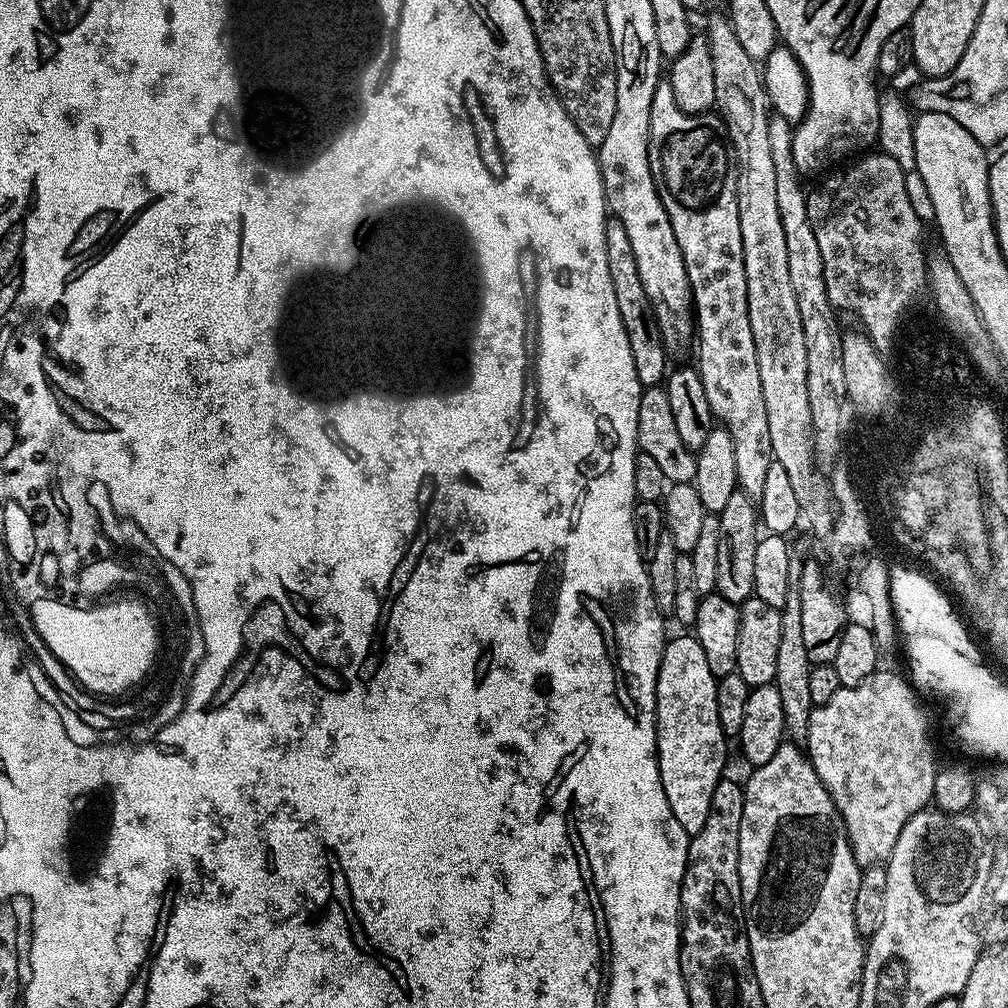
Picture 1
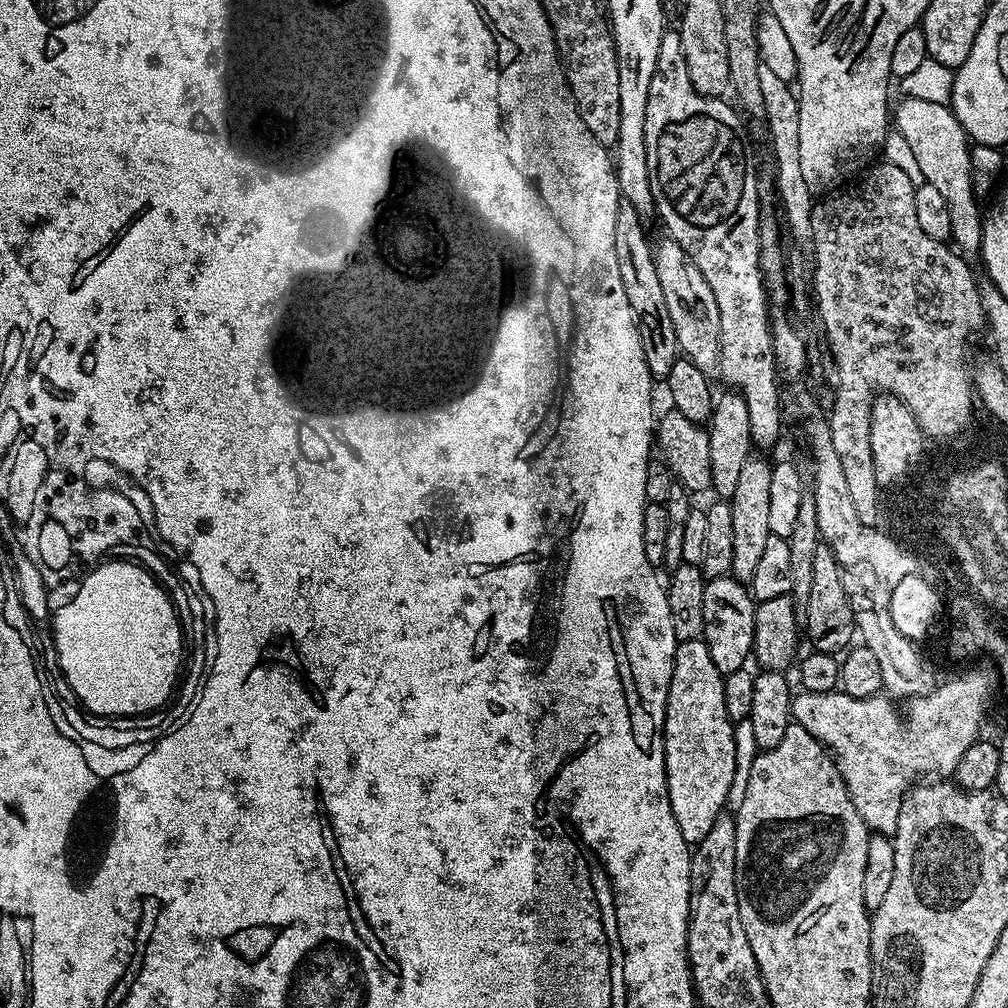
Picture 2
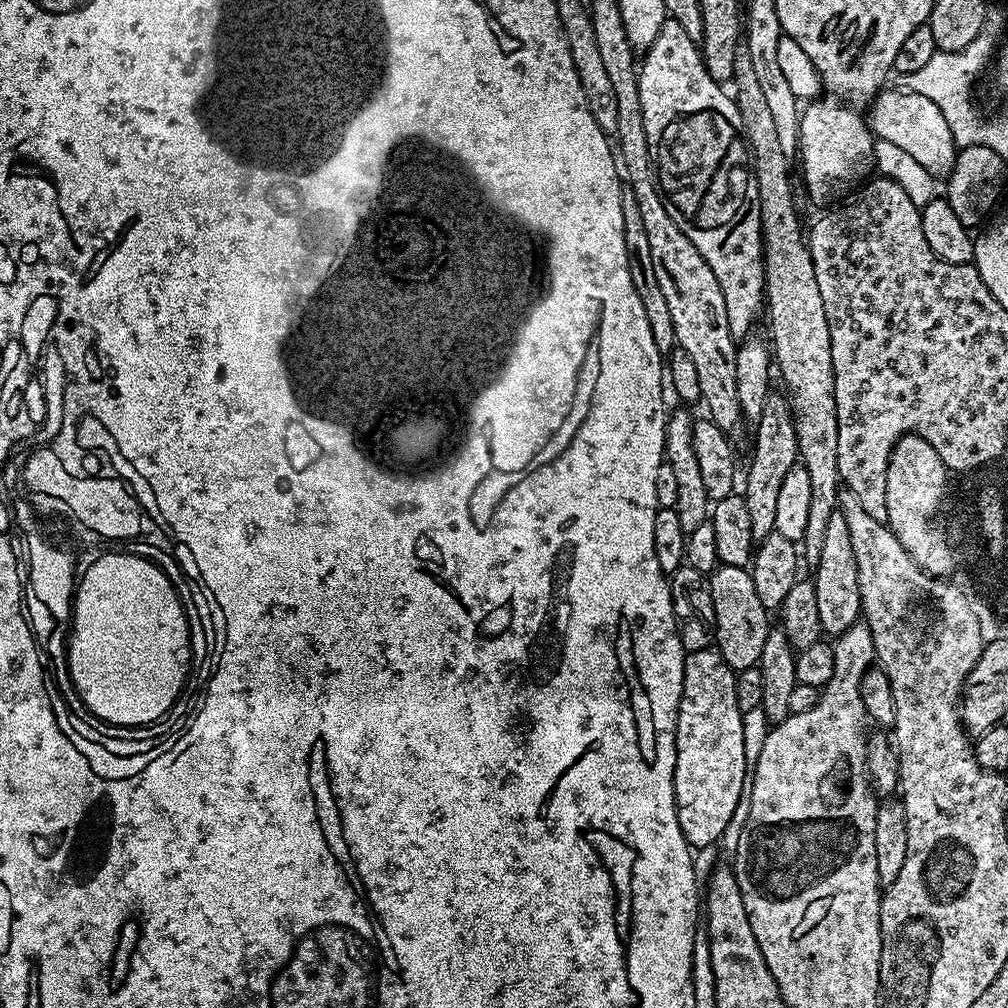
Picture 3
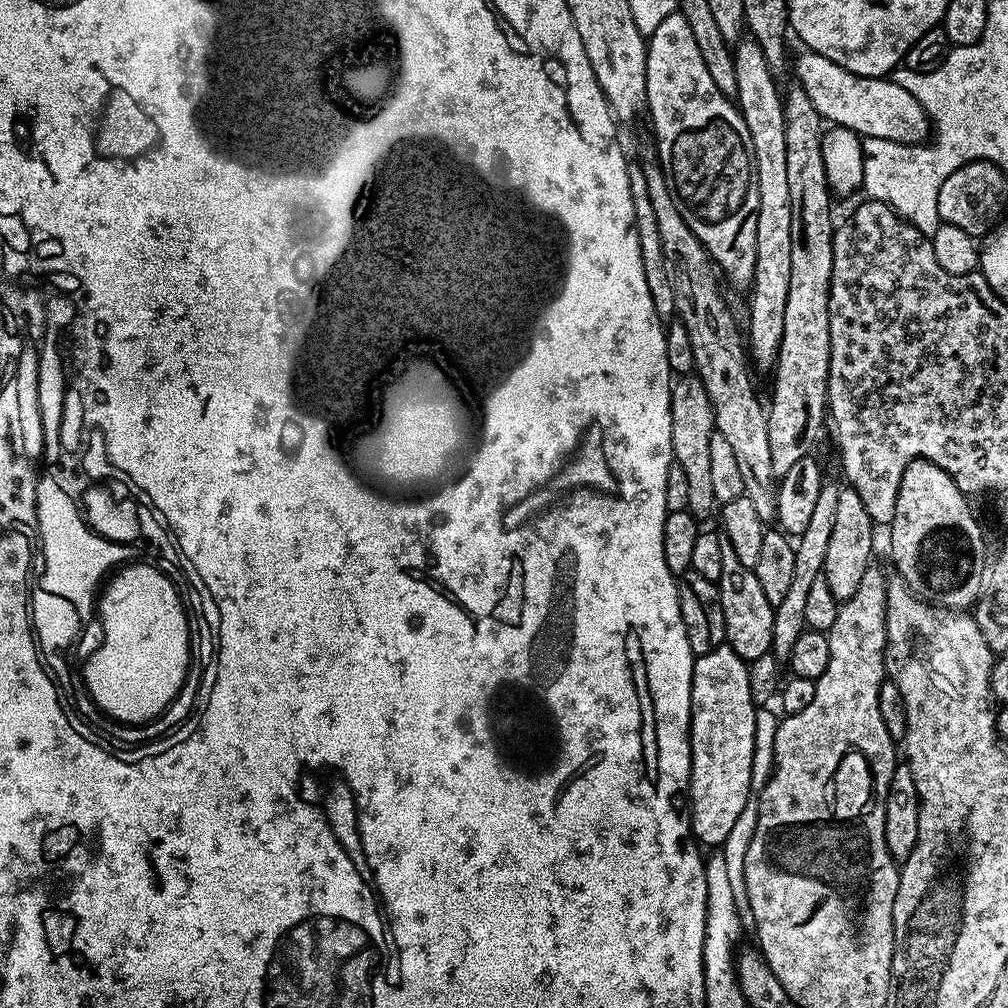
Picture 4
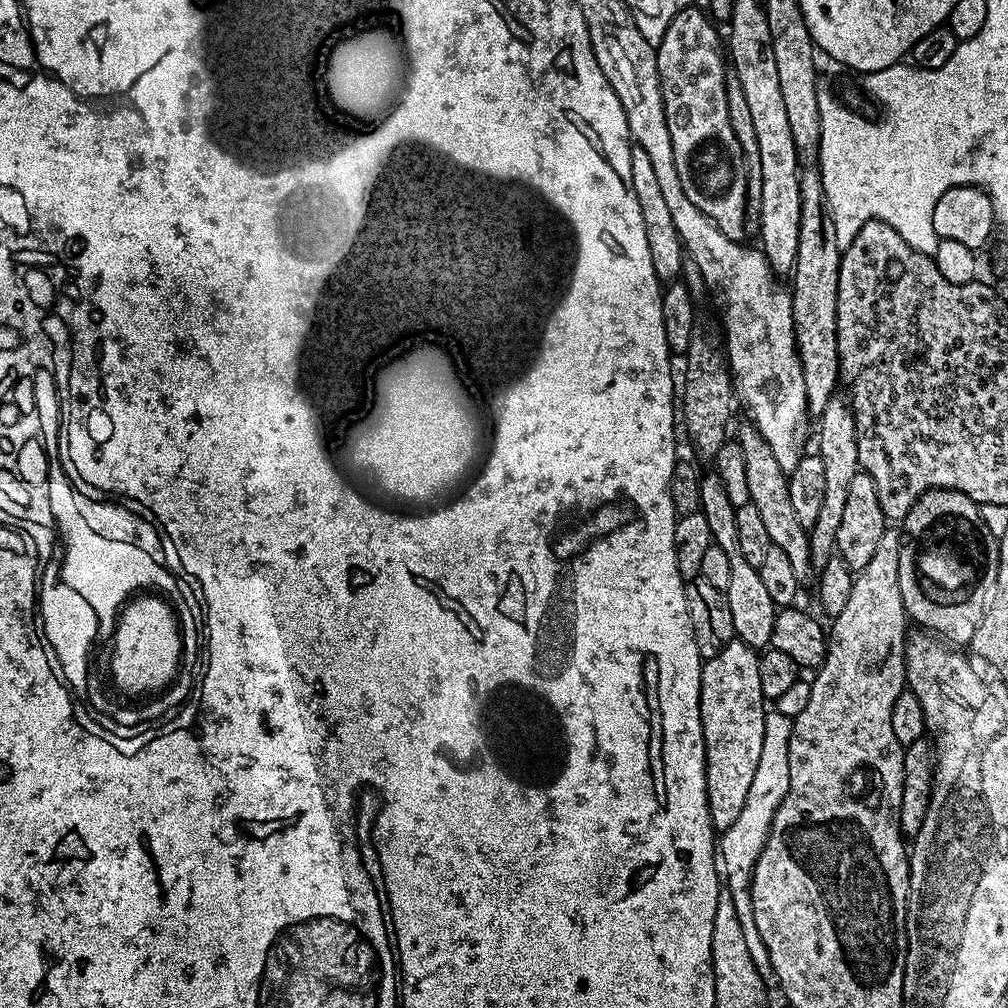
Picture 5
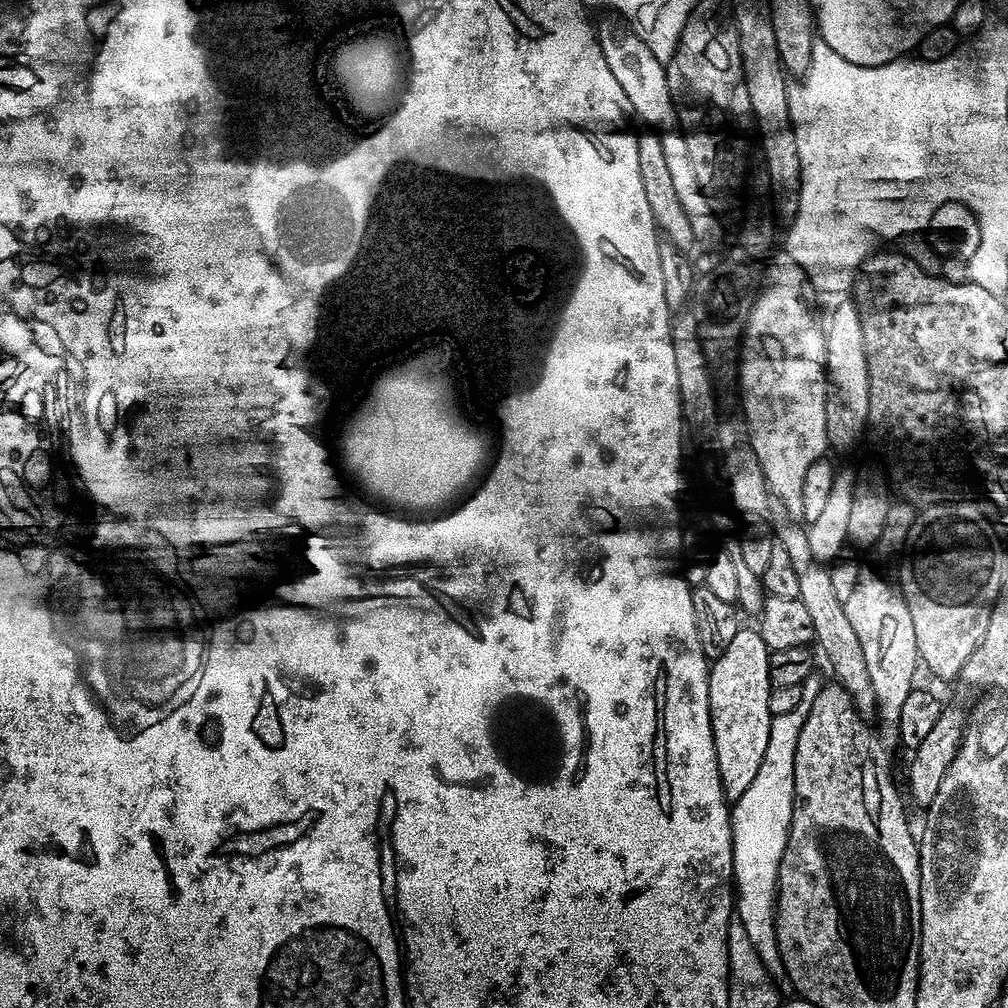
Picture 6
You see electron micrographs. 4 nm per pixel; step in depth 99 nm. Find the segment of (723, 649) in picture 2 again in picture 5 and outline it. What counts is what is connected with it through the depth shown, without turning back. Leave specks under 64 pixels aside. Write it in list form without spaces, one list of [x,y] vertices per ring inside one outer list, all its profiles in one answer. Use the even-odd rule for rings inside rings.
[[[708,470],[701,475],[698,486],[702,502],[700,511],[706,514],[706,523],[710,526],[710,534],[713,541],[722,546],[726,558],[730,558],[730,586],[724,591],[724,597],[730,602],[730,618],[734,618],[735,639],[746,642],[746,646],[763,650],[772,642],[774,634],[774,618],[778,611],[776,604],[770,599],[770,594],[766,591],[760,570],[750,566],[746,558],[742,558],[742,549],[738,542],[738,529],[734,522],[736,507],[730,502],[730,497],[726,495],[726,490],[722,486],[722,478],[714,470]]]

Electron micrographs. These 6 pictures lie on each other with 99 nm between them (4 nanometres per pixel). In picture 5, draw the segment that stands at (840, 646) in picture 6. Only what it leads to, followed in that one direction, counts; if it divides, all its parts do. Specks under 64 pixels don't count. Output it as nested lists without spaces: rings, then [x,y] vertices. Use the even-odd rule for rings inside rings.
[[[744,422],[737,432],[735,429],[734,443],[742,450],[742,459],[746,462],[746,483],[750,489],[748,503],[758,509],[770,534],[770,542],[787,554],[794,575],[802,582],[807,581],[808,575],[813,575],[814,572],[810,558],[808,529],[802,526],[802,522],[798,522],[798,517],[790,503],[789,473],[784,472],[782,466],[778,466],[778,458],[774,458],[774,450],[766,446],[762,434],[758,434],[758,430],[751,422]]]

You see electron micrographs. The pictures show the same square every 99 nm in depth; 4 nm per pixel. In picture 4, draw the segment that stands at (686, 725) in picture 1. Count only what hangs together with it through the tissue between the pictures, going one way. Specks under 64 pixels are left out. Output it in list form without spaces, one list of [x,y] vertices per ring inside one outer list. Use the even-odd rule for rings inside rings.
[[[726,642],[692,662],[692,717],[690,718],[690,778],[687,799],[690,801],[692,835],[701,846],[722,846],[738,822],[746,802],[753,799],[754,718],[758,705],[750,698],[749,661],[744,660]]]

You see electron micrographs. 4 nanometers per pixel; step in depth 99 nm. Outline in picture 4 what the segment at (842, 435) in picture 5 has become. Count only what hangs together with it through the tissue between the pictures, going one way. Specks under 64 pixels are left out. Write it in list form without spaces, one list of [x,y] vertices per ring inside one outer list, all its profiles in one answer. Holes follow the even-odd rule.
[[[826,482],[822,490],[818,490],[818,502],[814,506],[814,511],[810,522],[806,525],[806,530],[795,541],[796,553],[794,554],[794,578],[790,582],[790,590],[782,602],[774,606],[774,634],[772,635],[771,653],[777,660],[787,661],[790,650],[794,650],[794,642],[798,639],[798,634],[805,630],[805,610],[806,593],[809,592],[814,578],[822,575],[824,563],[826,562],[826,549],[830,542],[830,533],[834,530],[834,513],[838,507],[838,494],[841,485]]]

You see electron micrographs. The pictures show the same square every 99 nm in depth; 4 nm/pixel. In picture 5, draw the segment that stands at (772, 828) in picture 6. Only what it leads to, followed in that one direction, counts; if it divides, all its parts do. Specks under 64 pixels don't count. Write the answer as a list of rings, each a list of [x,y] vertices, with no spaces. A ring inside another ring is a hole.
[[[775,710],[765,711],[764,729],[762,730],[762,754],[758,757],[758,770],[754,770],[754,782],[750,782],[750,790],[746,793],[746,802],[738,814],[734,826],[730,826],[718,836],[718,860],[722,865],[722,880],[730,898],[734,898],[734,906],[738,910],[738,919],[746,938],[746,946],[750,949],[750,958],[754,958],[754,966],[758,966],[758,974],[762,974],[762,982],[770,994],[780,992],[778,974],[774,974],[774,962],[770,962],[770,954],[766,950],[766,942],[762,942],[762,933],[754,923],[754,902],[752,901],[752,875],[754,866],[762,854],[768,841],[770,826],[774,822],[774,814],[786,798],[790,790],[790,734],[793,717]]]

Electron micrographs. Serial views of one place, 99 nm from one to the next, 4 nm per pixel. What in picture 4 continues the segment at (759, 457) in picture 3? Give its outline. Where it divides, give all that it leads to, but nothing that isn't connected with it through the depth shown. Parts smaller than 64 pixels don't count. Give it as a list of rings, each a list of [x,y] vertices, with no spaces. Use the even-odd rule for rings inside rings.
[[[789,83],[788,89],[784,88],[782,99],[784,101],[784,121],[786,122],[786,179],[790,186],[790,294],[786,294],[786,322],[782,330],[782,342],[776,355],[774,373],[776,377],[772,380],[772,401],[767,401],[766,411],[768,414],[768,429],[770,430],[770,459],[774,465],[774,474],[777,478],[790,474],[790,470],[798,462],[798,458],[809,455],[813,451],[816,439],[820,436],[824,424],[826,428],[826,413],[828,411],[828,371],[830,370],[830,318],[828,307],[830,306],[830,278],[832,277],[832,266],[834,252],[832,250],[832,234],[834,231],[834,219],[832,220],[832,200],[830,189],[826,182],[826,168],[822,162],[822,138],[826,131],[825,121],[820,119],[820,112],[814,110],[814,102],[806,95],[806,90],[798,83]]]

